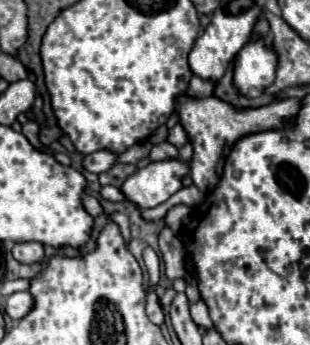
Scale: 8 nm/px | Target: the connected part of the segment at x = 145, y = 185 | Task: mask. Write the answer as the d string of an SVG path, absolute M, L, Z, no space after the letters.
M166 158L150 162L142 170L136 170L122 186L122 192L130 202L140 208L154 208L166 202L182 188L182 178L190 176L190 162L182 158Z

